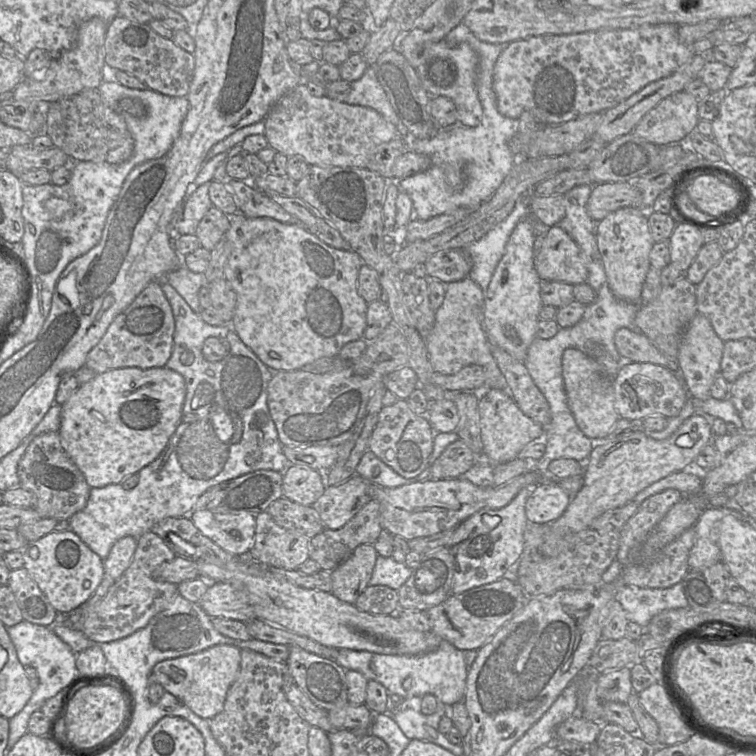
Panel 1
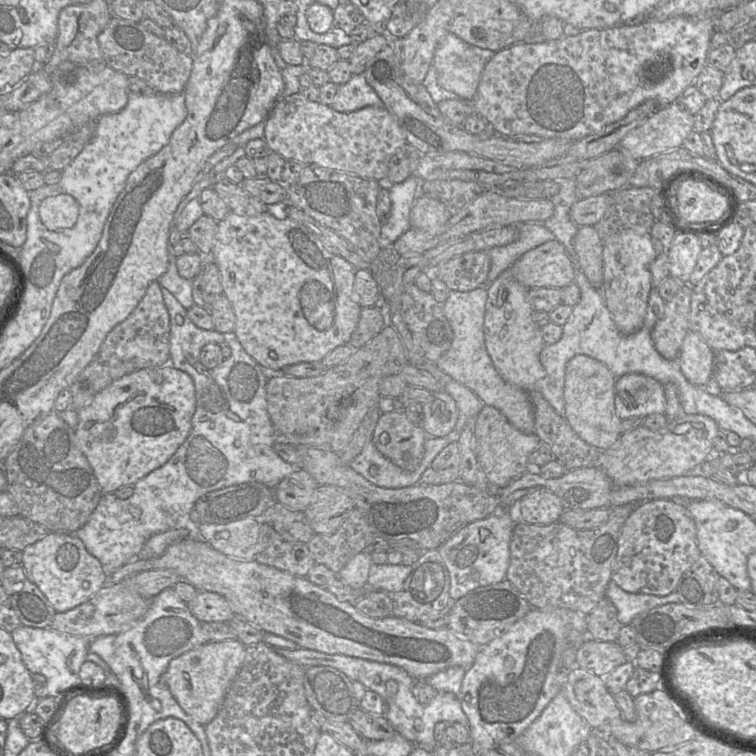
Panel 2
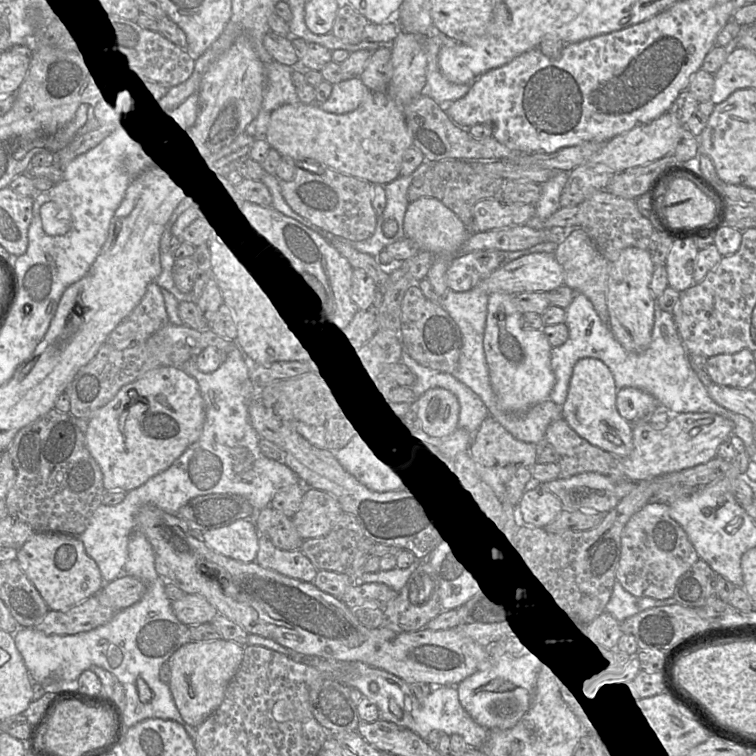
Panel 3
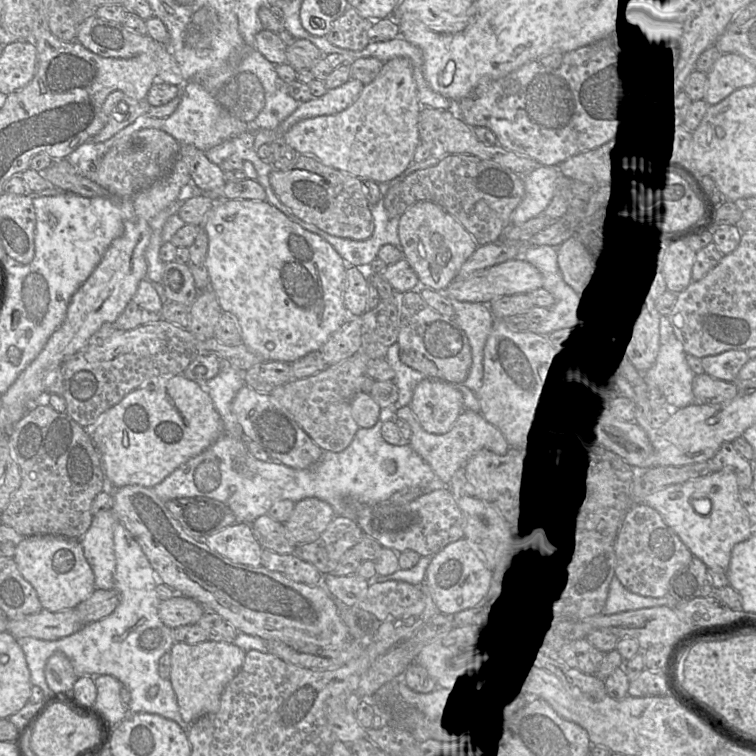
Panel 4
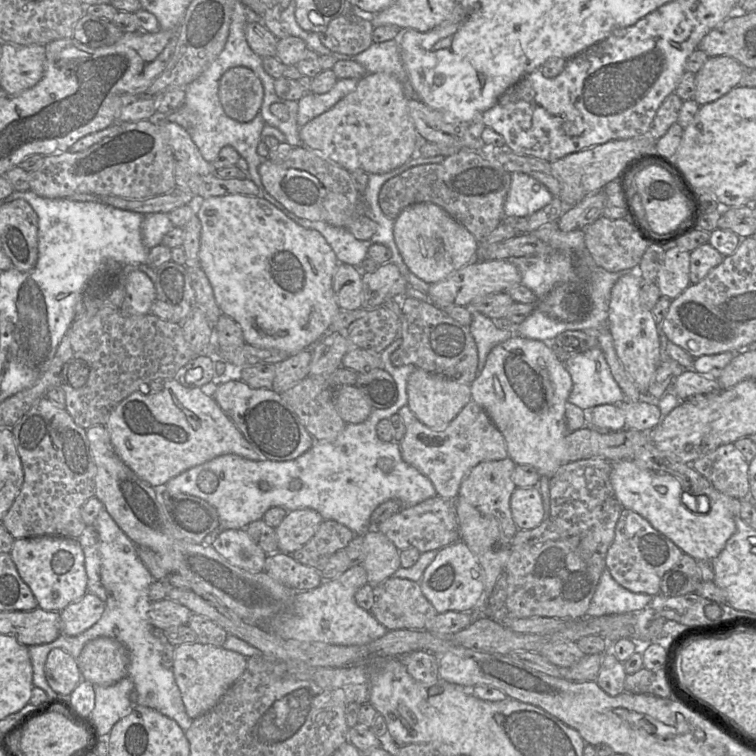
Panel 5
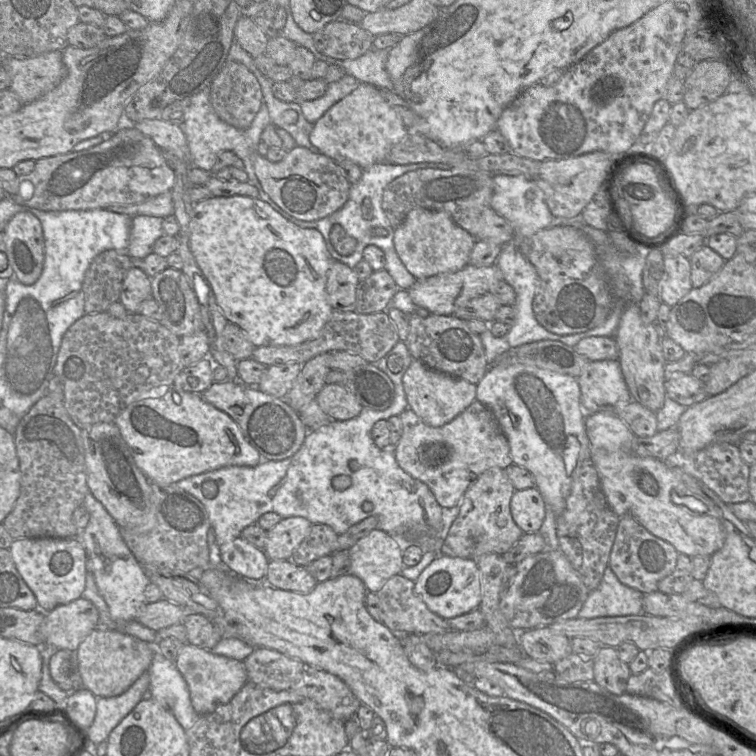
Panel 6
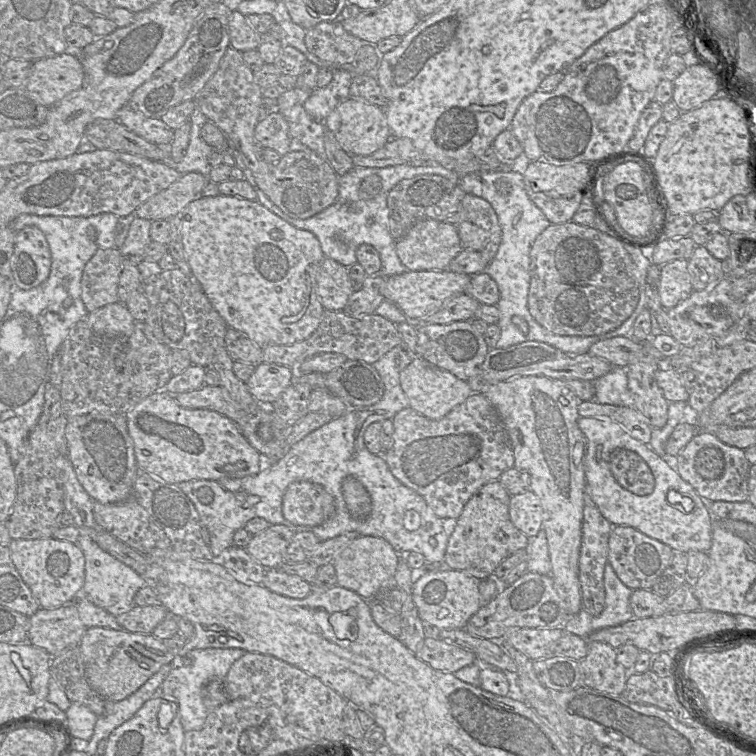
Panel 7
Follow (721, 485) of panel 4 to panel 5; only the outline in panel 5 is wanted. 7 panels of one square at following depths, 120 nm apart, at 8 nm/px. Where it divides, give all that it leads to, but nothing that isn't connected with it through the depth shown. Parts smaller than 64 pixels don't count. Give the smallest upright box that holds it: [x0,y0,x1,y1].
[610,460,739,561]

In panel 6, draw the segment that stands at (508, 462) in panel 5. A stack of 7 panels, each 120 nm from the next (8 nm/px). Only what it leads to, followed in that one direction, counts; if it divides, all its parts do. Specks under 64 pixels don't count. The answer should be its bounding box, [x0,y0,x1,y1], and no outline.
[440,468,524,561]

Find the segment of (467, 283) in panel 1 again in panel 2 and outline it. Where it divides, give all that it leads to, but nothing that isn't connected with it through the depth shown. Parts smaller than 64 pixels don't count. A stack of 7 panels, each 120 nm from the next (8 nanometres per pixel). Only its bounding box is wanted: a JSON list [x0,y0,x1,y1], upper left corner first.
[435,286,535,434]

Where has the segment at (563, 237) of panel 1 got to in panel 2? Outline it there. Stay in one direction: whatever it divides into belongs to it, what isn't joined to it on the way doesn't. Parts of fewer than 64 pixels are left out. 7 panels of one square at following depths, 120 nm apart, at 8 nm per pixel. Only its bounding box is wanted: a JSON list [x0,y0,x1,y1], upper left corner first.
[510,239,575,289]

